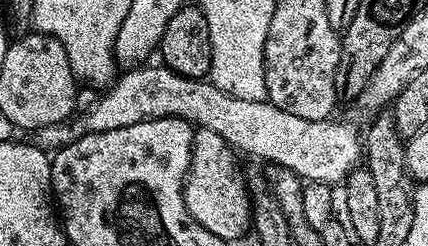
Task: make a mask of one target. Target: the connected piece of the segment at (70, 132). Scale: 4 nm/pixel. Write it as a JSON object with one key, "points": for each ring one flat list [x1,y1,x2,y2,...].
{"points":[[141,63,136,67,124,70,103,97,99,98,95,107,83,115,76,114,71,120,59,124,49,124,37,131,38,142,47,149,58,149,77,141,85,134,106,133,118,130,120,127,131,127,131,123,143,123,160,117,181,117,197,129,215,131,223,135,228,145,233,146,238,154,252,155,265,163,275,161,276,166,290,170,306,182,319,181,330,186,344,182,345,178,358,168,363,157,363,137,349,125,344,125,338,119,316,121,315,119,299,119,299,115,291,115,291,111,283,111,275,107,268,99,252,101,251,99,235,99,235,95,227,95,227,91,219,91,208,79,184,77,169,69,164,63,149,65]]}

